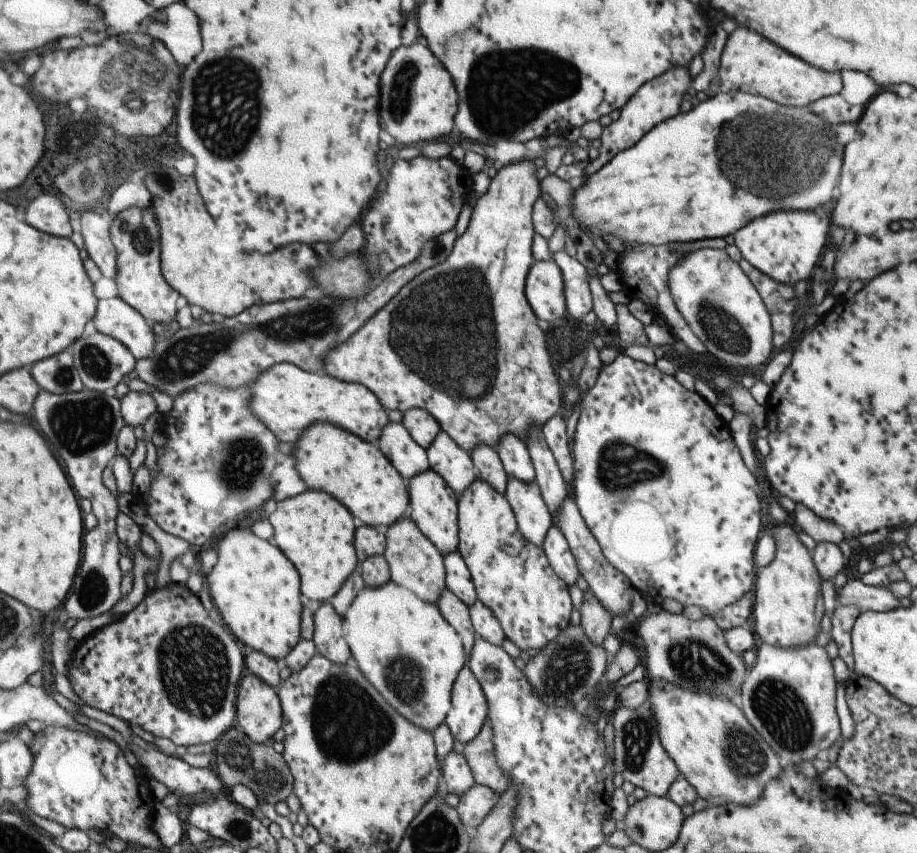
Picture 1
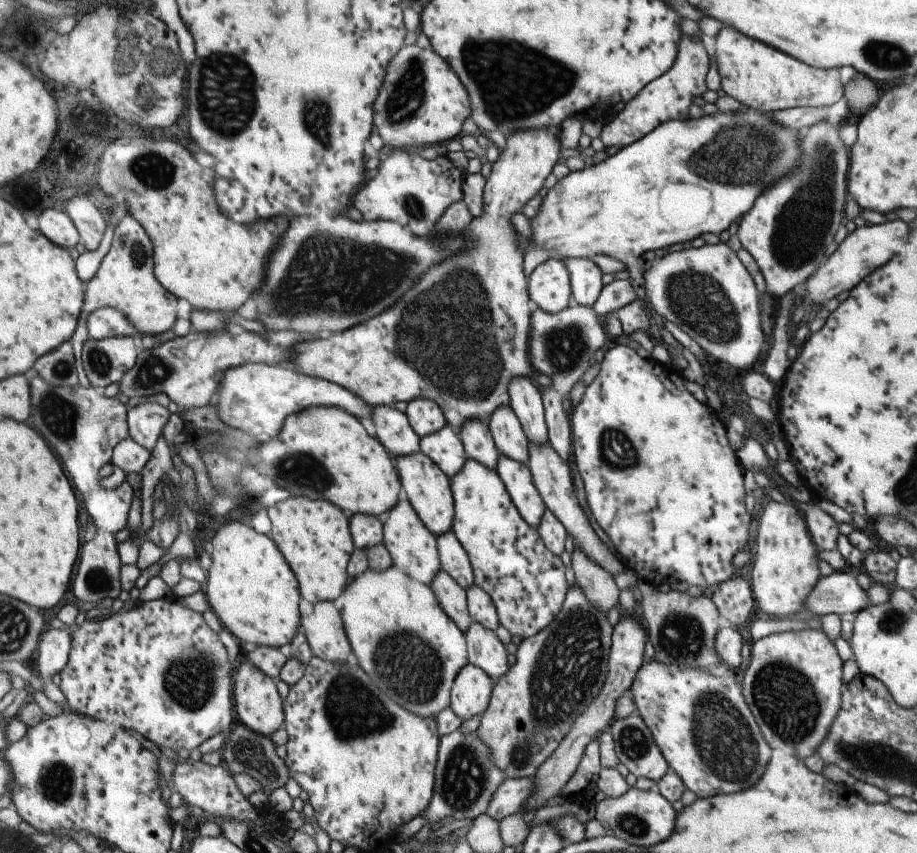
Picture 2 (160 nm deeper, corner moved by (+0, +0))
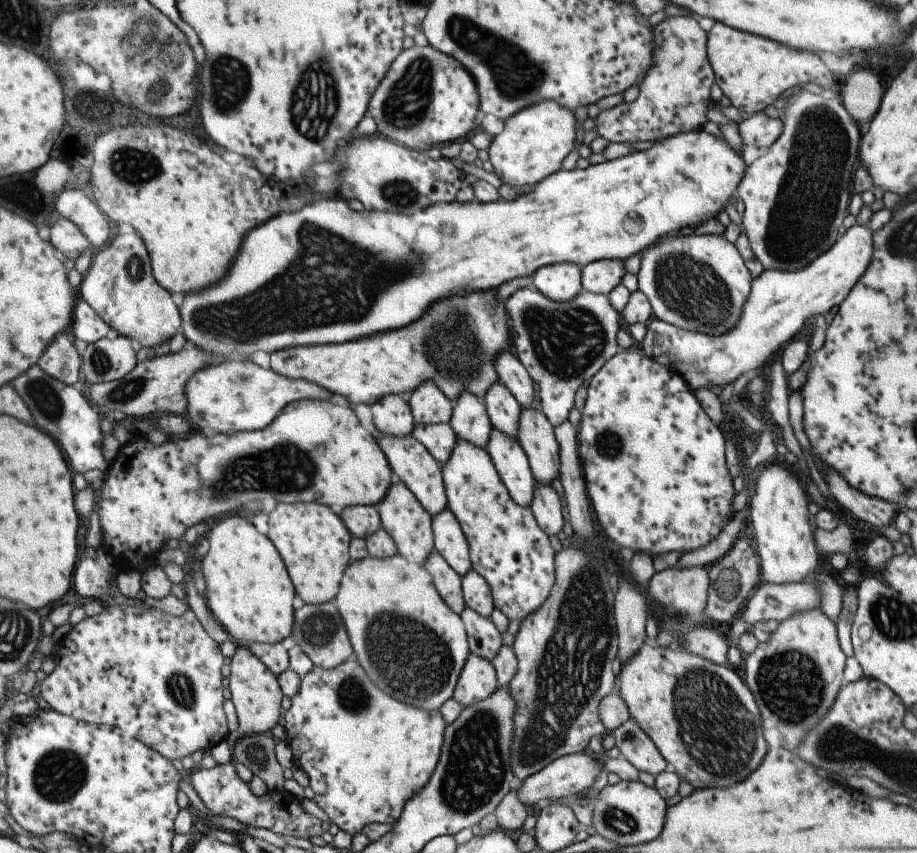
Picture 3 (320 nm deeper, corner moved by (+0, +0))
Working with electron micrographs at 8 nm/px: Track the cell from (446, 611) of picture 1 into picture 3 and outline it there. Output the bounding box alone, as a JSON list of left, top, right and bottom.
[422,548,465,615]

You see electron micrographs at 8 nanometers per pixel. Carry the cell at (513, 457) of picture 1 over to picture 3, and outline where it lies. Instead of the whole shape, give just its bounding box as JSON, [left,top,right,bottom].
[482,380,522,437]

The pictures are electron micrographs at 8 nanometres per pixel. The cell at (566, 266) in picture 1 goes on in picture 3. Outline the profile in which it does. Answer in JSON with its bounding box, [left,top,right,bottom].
[580,259,625,294]

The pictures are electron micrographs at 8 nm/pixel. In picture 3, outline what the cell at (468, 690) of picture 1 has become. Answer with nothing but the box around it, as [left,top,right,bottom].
[452,653,497,707]

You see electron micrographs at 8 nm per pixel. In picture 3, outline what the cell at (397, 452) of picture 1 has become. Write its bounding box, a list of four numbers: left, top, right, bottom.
[370,394,414,437]

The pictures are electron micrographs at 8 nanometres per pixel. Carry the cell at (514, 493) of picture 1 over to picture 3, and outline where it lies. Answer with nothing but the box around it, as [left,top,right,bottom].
[484,426,536,506]

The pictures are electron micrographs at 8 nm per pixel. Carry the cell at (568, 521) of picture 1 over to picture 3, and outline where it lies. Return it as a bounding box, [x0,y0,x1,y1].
[515,407,558,485]

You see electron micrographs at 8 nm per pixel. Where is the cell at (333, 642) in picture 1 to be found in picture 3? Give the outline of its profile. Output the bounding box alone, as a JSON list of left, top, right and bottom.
[292,601,355,669]

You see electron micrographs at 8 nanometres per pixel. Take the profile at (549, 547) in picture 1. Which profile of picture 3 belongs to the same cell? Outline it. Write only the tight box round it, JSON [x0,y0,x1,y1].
[528,483,563,536]

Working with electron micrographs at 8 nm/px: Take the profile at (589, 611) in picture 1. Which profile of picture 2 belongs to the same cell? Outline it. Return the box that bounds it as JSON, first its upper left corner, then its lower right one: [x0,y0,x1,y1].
[570,546,618,613]

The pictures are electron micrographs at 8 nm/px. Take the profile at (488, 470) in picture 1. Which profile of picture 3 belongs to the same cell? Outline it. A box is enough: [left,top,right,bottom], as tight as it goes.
[448,391,492,448]

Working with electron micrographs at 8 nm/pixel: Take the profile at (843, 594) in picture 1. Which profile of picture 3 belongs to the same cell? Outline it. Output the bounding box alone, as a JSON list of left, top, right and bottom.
[739,580,820,630]

